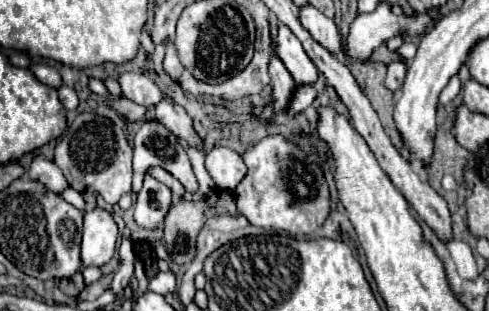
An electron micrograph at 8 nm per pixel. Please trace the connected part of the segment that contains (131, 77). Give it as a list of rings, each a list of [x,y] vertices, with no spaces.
[[[122,73],[118,77],[118,83],[122,89],[122,97],[126,97],[142,107],[156,105],[164,95],[158,89],[158,85],[152,81],[152,77],[146,73]]]

